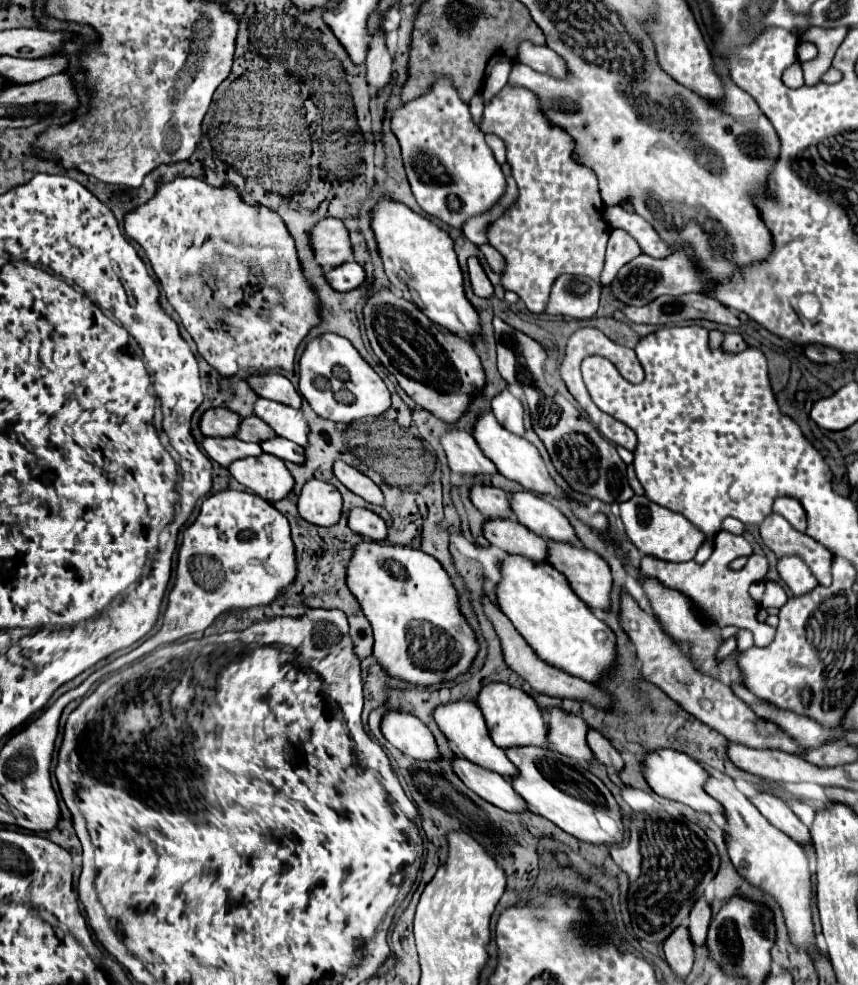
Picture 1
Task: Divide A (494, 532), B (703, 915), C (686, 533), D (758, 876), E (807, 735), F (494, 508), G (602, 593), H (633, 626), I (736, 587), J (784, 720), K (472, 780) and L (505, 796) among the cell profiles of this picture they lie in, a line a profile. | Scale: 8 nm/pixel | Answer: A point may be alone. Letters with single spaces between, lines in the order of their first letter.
A
B
C
D
E J
F
G
H
I
K L

